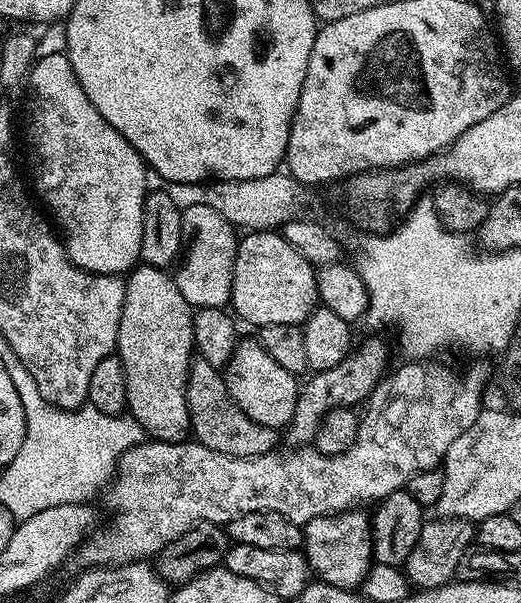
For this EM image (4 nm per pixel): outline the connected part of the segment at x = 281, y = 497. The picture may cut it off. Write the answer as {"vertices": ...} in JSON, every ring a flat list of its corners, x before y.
{"vertices":[[405,361,405,364,394,375,393,372,386,374,385,378,378,383,375,390,369,395,367,406,364,408,364,410,366,409,365,415,363,411,357,424,357,440,341,455,324,455,316,451,312,446,301,445,293,449,290,455,270,453,244,459,234,455,215,453,215,449,207,449,203,444,196,441,182,441,179,443,144,441,137,443,134,447,127,449,121,458,117,460,116,475,114,475,107,487,107,492,109,491,109,507,113,510,113,516,106,521,105,527,104,523,98,526,79,548,79,556,81,555,82,561,85,562,84,566,92,569,95,567,112,567,119,563,134,563,136,561,148,560,150,557,158,555,167,545,171,545,171,541,183,537,183,533,187,533,187,529,191,529,197,523,227,525,232,519,239,517,243,513,266,511,267,513,283,513,283,517,287,517,287,521,295,521,304,525,320,515,337,515,340,511,348,511,356,508,358,505,365,505,361,503,371,502,370,504,372,504,374,501,385,499,391,493,408,488,411,477,415,477,421,471,434,470,444,460,447,449,451,449,451,441,455,441,455,437,461,436,462,433,467,433,467,429,471,429,471,425,475,425,475,421,481,416,483,410,483,404,481,404,481,383,475,376,469,375,466,379,460,379,451,368,440,367,439,364,433,362,437,361]]}

